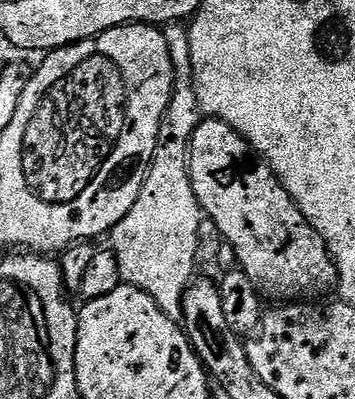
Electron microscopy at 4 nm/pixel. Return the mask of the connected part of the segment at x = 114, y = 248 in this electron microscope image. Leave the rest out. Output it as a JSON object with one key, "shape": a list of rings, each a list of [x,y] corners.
{"shape":[[[173,23],[163,30],[163,34],[170,47],[170,55],[176,68],[176,86],[172,92],[168,110],[164,112],[164,118],[160,124],[158,143],[148,178],[146,183],[142,183],[142,191],[138,191],[138,199],[134,199],[134,207],[130,207],[130,211],[126,211],[124,218],[112,228],[110,252],[118,259],[121,282],[146,291],[146,295],[150,295],[150,299],[154,299],[154,303],[162,307],[167,317],[176,319],[181,316],[184,296],[188,286],[193,284],[197,276],[196,269],[198,270],[196,252],[202,210],[199,199],[194,195],[194,187],[190,179],[188,152],[192,146],[194,131],[200,126],[202,114],[196,87],[192,81],[191,39],[188,37],[188,30],[183,24]]]}

